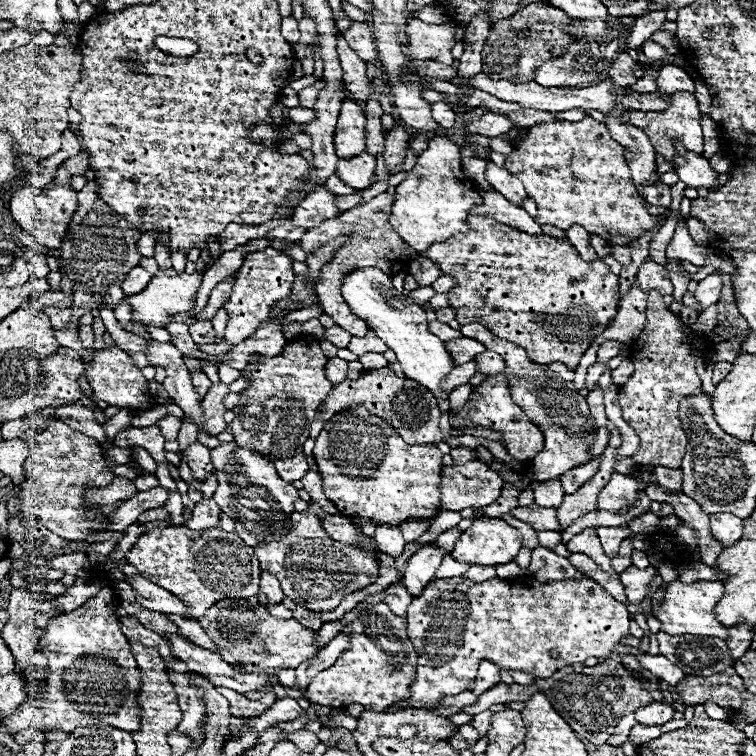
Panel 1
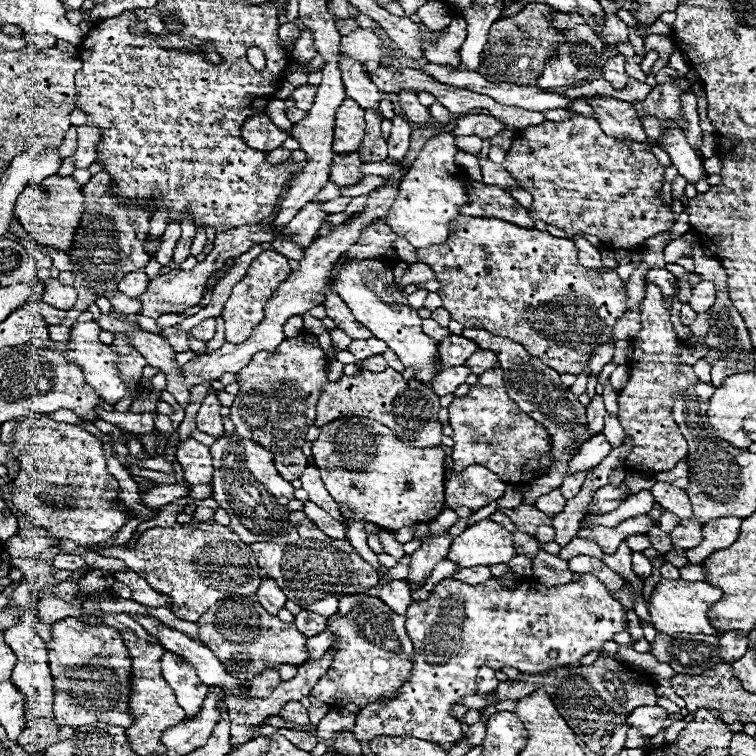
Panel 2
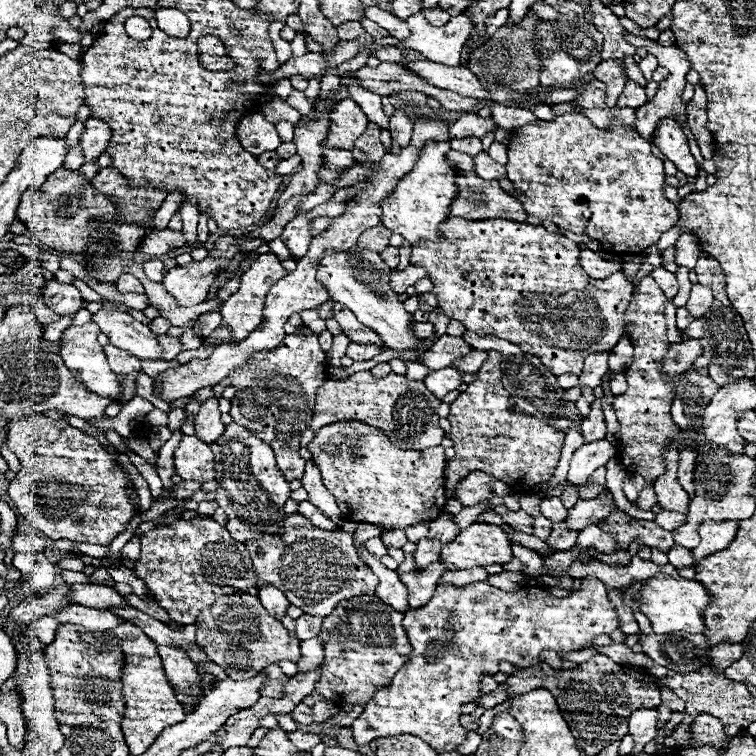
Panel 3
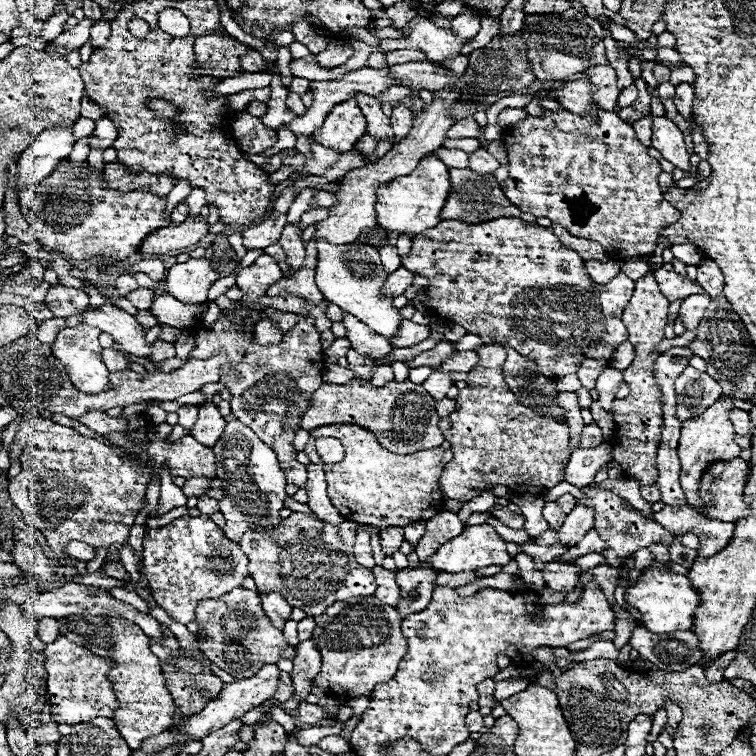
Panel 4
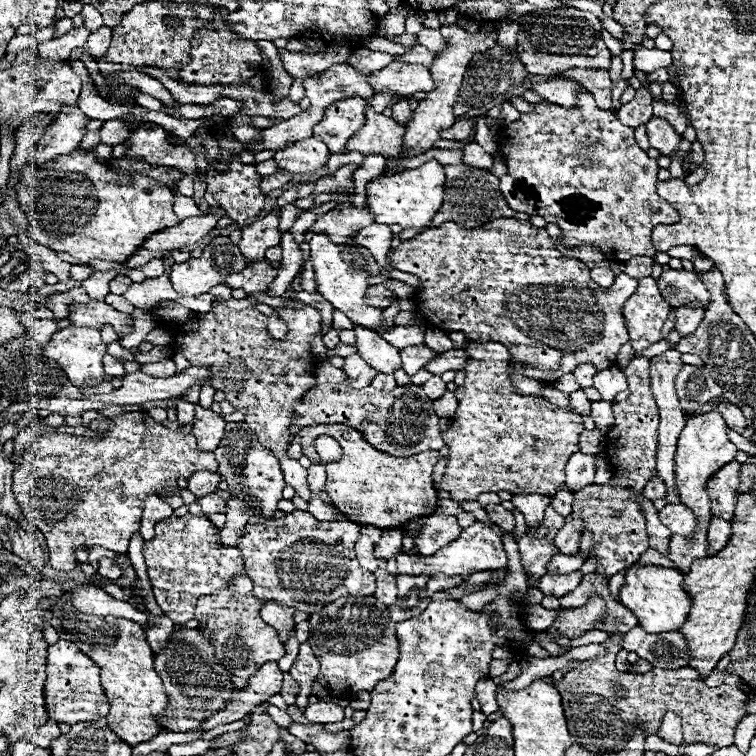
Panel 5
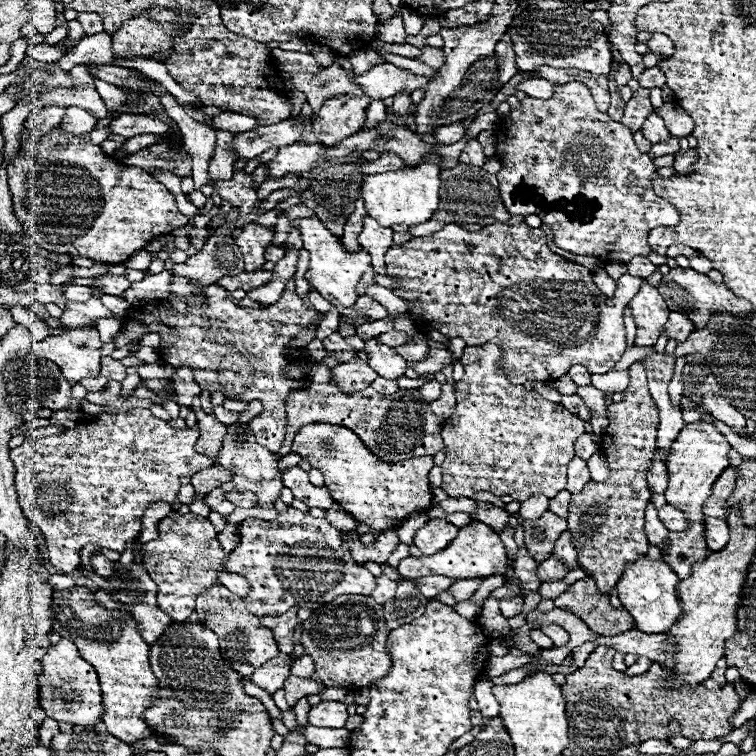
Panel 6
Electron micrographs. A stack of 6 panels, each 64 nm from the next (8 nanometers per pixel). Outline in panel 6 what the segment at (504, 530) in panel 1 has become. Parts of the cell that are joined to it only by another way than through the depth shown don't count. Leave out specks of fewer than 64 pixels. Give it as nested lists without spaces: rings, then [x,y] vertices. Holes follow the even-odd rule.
[[[470,522],[464,528],[460,528],[460,534],[456,536],[456,542],[448,544],[448,548],[440,550],[440,554],[434,554],[432,558],[414,558],[408,556],[398,564],[398,572],[404,578],[420,578],[420,576],[448,576],[450,580],[466,580],[466,578],[488,578],[488,576],[504,576],[506,572],[506,548],[490,526],[482,522]]]

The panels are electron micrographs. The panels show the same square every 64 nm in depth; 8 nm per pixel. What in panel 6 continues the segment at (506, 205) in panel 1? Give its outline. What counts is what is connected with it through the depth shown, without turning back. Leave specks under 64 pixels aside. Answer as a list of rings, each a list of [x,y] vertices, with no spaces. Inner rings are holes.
[[[458,164],[456,168],[450,168],[440,174],[440,210],[424,222],[424,226],[414,226],[410,230],[412,236],[428,236],[440,230],[446,224],[458,224],[466,230],[480,230],[492,222],[506,222],[510,220],[510,214],[506,212],[500,194],[498,194],[498,180],[494,174],[486,172],[480,166],[468,166],[468,164]]]

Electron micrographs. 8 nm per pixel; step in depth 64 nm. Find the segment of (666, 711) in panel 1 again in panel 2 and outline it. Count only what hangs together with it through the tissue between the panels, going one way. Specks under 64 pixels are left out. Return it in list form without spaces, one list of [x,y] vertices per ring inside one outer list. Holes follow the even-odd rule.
[[[646,706],[646,708],[636,708],[630,716],[628,716],[628,724],[634,726],[642,738],[652,738],[656,736],[662,726],[664,726],[664,718],[666,718],[666,710],[660,706]]]

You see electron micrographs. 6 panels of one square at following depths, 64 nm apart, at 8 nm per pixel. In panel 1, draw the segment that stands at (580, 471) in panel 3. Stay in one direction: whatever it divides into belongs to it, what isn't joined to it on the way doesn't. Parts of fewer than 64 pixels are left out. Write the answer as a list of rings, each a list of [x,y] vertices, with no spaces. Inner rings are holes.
[[[600,428],[598,430],[598,434],[596,434],[596,440],[594,440],[594,450],[590,450],[590,454],[592,454],[592,458],[590,460],[596,460],[598,456],[602,456],[602,452],[604,452],[604,448],[608,446],[608,432],[606,432],[606,428]]]

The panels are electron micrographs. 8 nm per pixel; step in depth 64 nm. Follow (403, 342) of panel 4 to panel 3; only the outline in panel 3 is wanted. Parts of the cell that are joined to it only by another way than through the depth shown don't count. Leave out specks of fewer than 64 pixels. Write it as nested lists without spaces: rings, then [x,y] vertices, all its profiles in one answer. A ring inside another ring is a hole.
[[[414,322],[412,332],[416,334],[416,338],[428,338],[434,334],[434,326],[430,322]]]

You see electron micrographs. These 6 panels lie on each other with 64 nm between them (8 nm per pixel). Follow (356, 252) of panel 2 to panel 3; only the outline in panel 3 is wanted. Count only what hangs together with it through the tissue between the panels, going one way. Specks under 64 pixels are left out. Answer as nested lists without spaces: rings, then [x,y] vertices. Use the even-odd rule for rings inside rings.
[[[378,224],[376,228],[368,228],[360,240],[358,240],[358,246],[364,246],[364,248],[372,248],[376,252],[382,252],[386,246],[388,246],[388,238],[392,236],[392,232],[388,228],[384,228],[382,224]]]

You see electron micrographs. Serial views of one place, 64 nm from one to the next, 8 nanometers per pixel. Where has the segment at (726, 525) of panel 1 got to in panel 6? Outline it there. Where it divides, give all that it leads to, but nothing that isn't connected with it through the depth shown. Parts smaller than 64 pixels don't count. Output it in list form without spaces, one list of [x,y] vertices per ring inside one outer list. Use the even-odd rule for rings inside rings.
[[[706,518],[704,520],[704,536],[710,552],[718,552],[728,542],[728,524],[720,518]]]

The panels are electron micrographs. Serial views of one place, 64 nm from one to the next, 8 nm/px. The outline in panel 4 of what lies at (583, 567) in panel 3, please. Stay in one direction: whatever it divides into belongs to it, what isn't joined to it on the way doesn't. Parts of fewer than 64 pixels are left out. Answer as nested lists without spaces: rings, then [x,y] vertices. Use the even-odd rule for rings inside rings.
[[[596,566],[596,568],[580,574],[580,584],[586,586],[588,582],[598,582],[598,586],[602,586],[608,602],[612,604],[614,602],[614,588],[616,588],[616,582],[618,582],[618,572],[620,572],[618,568]]]

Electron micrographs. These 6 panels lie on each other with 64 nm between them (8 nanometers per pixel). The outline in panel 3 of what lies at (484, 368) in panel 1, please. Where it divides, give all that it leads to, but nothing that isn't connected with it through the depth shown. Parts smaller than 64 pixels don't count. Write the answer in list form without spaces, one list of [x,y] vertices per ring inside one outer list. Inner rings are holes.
[[[470,352],[470,354],[466,354],[464,358],[460,358],[460,360],[456,360],[454,364],[452,364],[452,368],[456,368],[456,370],[460,370],[460,372],[468,372],[468,374],[476,374],[478,370],[480,370],[480,366],[484,364],[484,360],[486,360],[486,352]]]

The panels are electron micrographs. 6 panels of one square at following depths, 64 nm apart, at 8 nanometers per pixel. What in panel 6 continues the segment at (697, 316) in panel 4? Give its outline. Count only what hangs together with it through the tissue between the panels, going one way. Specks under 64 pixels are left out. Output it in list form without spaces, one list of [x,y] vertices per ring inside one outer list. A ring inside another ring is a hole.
[[[670,312],[670,318],[668,318],[668,322],[664,324],[664,334],[666,334],[670,340],[676,340],[676,344],[680,344],[680,342],[684,342],[692,332],[694,332],[694,324],[688,320],[686,314]]]

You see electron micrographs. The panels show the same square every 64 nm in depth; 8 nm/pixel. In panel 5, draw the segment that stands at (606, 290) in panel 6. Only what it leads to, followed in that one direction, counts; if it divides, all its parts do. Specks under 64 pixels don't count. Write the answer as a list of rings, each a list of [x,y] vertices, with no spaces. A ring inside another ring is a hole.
[[[594,268],[592,270],[592,280],[600,286],[600,288],[608,288],[608,286],[612,286],[612,282],[614,282],[614,274],[612,274],[612,270],[608,270],[608,268]]]

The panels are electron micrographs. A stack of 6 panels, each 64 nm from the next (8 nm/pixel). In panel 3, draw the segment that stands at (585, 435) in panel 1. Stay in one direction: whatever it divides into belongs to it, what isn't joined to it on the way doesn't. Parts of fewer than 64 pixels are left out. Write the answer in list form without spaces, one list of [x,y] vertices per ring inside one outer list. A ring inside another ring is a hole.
[[[466,330],[462,334],[462,338],[466,340],[466,344],[472,348],[472,350],[498,350],[502,354],[502,382],[504,382],[504,388],[512,394],[514,402],[528,414],[532,414],[534,418],[540,418],[542,422],[550,424],[550,426],[556,426],[558,430],[562,432],[568,432],[568,426],[572,424],[578,424],[582,420],[578,408],[574,404],[568,404],[564,402],[564,390],[558,386],[558,380],[554,374],[550,374],[538,358],[530,356],[530,354],[524,354],[516,344],[508,342],[508,340],[502,340],[502,338],[496,338],[496,336],[478,336],[470,330]]]

